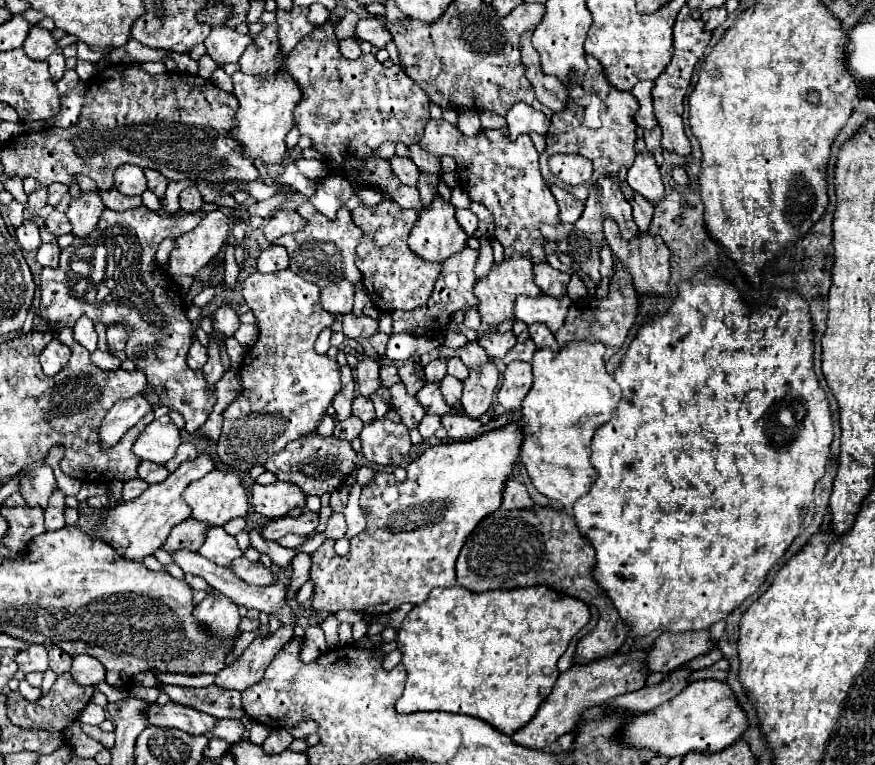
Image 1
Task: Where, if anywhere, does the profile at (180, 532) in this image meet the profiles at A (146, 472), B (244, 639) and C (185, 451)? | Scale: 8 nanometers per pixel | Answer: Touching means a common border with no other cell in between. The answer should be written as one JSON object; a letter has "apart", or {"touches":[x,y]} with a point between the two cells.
{"A":"apart","B":"apart","C":"apart"}

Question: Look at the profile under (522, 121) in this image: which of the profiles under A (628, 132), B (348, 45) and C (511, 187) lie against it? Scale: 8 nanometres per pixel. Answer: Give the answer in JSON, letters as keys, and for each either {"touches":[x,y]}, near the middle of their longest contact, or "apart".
{"A":{"touches":[549,126]},"B":"apart","C":{"touches":[516,137]}}

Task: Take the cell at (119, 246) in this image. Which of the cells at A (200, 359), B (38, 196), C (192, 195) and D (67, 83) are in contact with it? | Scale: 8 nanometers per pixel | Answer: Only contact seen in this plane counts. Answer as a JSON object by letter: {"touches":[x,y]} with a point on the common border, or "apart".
{"A":{"touches":[186,358]},"B":"apart","C":{"touches":[189,212]},"D":"apart"}

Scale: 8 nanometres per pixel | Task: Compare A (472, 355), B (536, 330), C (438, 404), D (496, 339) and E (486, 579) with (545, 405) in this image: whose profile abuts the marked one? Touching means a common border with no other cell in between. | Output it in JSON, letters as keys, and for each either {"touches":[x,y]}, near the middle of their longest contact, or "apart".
{"A":"apart","B":{"touches":[550,348]},"C":"apart","D":"apart","E":{"touches":[563,509]}}

